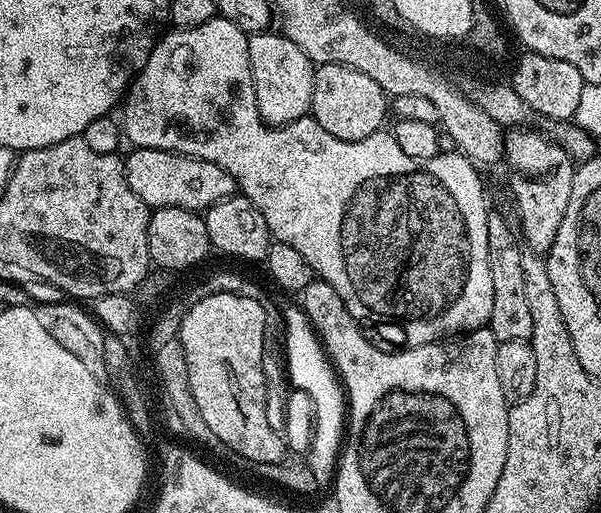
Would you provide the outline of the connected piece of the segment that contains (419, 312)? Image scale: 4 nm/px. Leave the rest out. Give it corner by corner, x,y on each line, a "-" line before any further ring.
216,18
209,22
201,22
201,26
175,28
171,30
171,33
169,32
170,31
160,35
159,39
156,40
155,49
149,54
149,58
145,62
143,69
141,69
141,71
135,75
134,80
131,81
131,87
127,89
125,99
122,101
121,113
123,112
123,116
121,115
121,127
128,145
136,148
152,148
153,150
178,152
180,156
195,156
198,160
208,160
217,166
221,166
221,170
225,170
225,174
229,174
234,178
238,191
242,193
242,195
247,196
249,202
253,202
253,206
257,206
257,210
261,210
261,214
265,218
265,226
269,226
272,237
274,237
278,243
284,244
285,246
293,246
293,250
297,250
301,253
301,258
305,258
305,262
309,262
312,273
329,286
333,286
333,290
337,290
341,302
345,302
349,314
353,314
353,318
358,320
364,329
370,330
370,328
372,328
372,330
380,336
378,339
382,341
384,345
394,346
396,349
402,350
405,348
416,348
422,344
434,344
442,341
444,338
451,338
456,334
466,334
471,332
474,328
482,328
490,321
491,315
493,314
493,278
489,274
489,230
487,229
489,213
487,213
487,196
483,193
483,180
479,177
480,169
472,164
462,152
458,150
450,150
451,152
443,150
440,151
438,156
434,156
422,162
411,160
409,154
405,154
405,150
401,150
401,146
397,146
394,135
392,135
390,131
380,130
369,134
369,138
361,138
360,140
342,140
341,138
333,138
333,134
329,134
329,130
325,130
325,126
321,126
315,121
315,117
310,114
301,117
299,120
289,122
288,124
280,124
278,126
266,124
266,122
259,117
259,111
257,110
257,94
253,90
251,63
249,62
249,46
247,45
248,35
246,33
238,29
233,22
222,18

